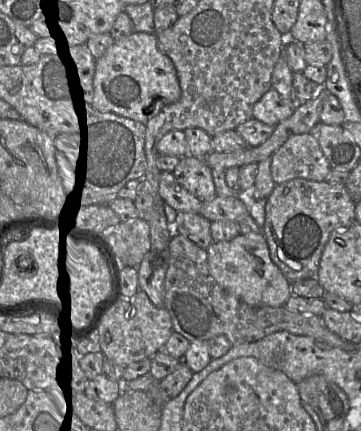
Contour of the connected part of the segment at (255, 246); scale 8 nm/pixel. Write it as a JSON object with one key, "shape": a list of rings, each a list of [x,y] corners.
{"shape":[[[262,232],[240,233],[228,241],[212,242],[207,248],[211,276],[226,291],[251,306],[284,306],[292,295],[291,283],[270,256]]]}

